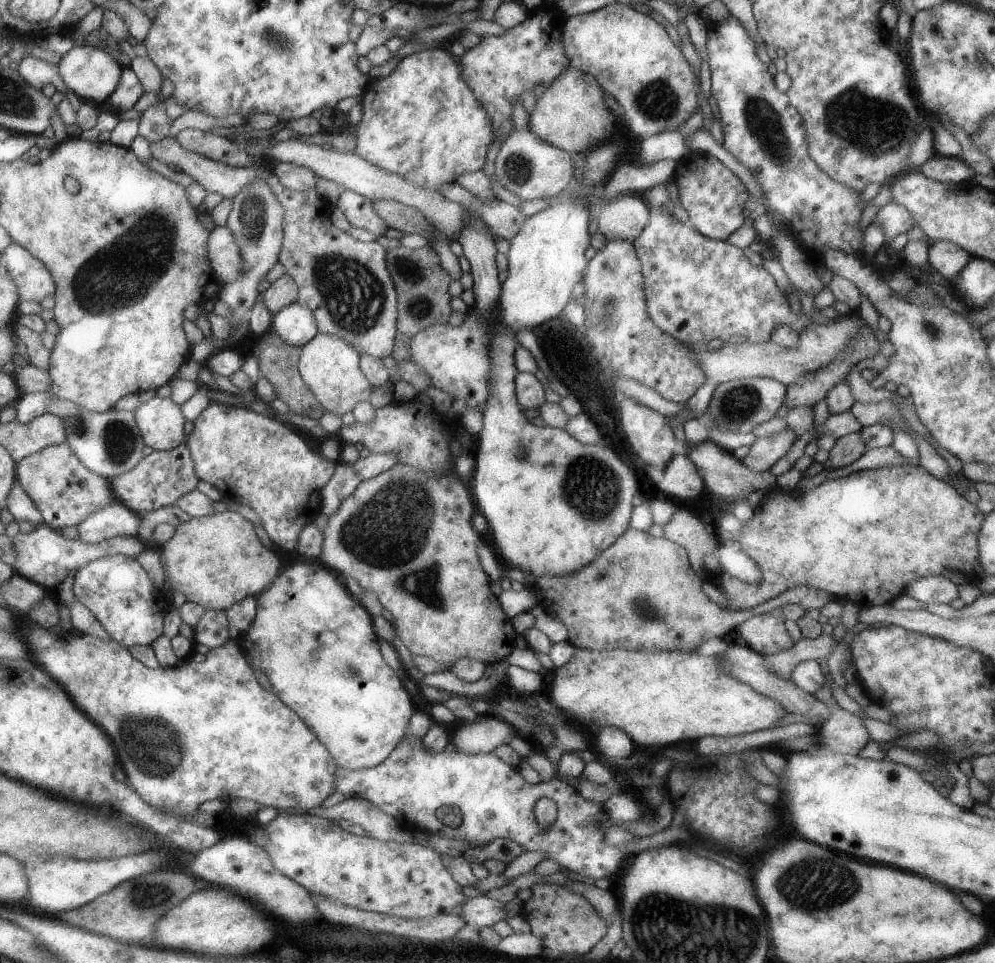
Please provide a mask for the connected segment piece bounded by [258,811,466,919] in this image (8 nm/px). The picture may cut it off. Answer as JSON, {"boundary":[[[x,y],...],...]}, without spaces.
{"boundary":[[[279,811],[277,816],[263,826],[258,825],[265,834],[265,844],[261,846],[269,856],[269,862],[283,876],[301,886],[310,895],[325,894],[341,904],[363,908],[406,919],[420,919],[437,913],[453,915],[466,897],[461,886],[447,872],[442,860],[431,848],[416,843],[383,842],[369,837],[357,837],[342,830],[337,824],[310,814],[287,814]]]}

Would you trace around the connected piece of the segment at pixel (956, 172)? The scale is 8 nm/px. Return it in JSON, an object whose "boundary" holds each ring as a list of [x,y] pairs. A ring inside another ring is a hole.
{"boundary":[[[940,155],[931,156],[917,170],[935,182],[954,184],[971,180],[976,174],[962,159]]]}

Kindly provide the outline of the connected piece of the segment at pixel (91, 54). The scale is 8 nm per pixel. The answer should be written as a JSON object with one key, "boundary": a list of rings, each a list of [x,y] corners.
{"boundary":[[[83,45],[71,48],[56,64],[59,76],[68,91],[73,92],[82,102],[101,104],[115,91],[123,68],[102,49]]]}

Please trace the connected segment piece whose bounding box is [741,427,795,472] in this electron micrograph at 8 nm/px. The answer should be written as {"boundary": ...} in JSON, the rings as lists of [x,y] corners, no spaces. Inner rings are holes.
{"boundary":[[[788,427],[770,436],[756,438],[756,442],[751,444],[749,453],[741,462],[753,472],[769,471],[783,454],[787,454],[793,442],[795,442],[795,435]]]}

